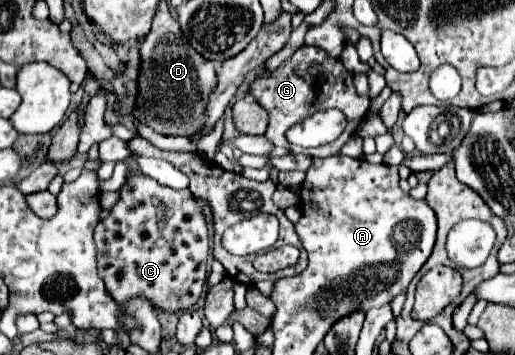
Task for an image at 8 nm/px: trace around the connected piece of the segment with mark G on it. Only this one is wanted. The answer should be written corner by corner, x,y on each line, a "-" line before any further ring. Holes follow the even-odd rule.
302,46
298,48
288,60
284,60
276,70
264,70
252,84
250,84
250,94
254,96
254,100
268,112
270,122
268,122
268,130
266,130
266,138
274,144
274,146
282,146
286,150
290,150
292,154
310,154
313,158
324,158
334,156
340,152
342,144
358,130
362,118
368,112
370,106
370,98
368,96
360,96
354,88
354,78
352,72
348,72
344,68
344,64
338,58
328,56
322,48
318,46
-
320,108
338,108
348,116
348,126
342,132
340,140
319,146
316,148
303,148
300,146
288,144
286,142
286,130
296,124
296,120
304,120
306,116
318,112

